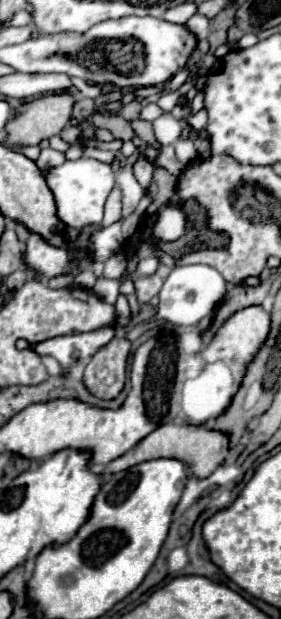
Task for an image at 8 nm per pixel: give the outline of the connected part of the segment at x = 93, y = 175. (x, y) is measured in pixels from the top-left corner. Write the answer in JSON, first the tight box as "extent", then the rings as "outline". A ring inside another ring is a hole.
{"extent":[44,157,116,227],"outline":[[[80,157],[74,161],[66,159],[62,165],[50,167],[44,173],[44,177],[46,177],[50,191],[54,193],[56,217],[62,219],[62,223],[66,227],[84,227],[84,225],[92,225],[92,223],[96,223],[96,225],[102,223],[106,197],[110,195],[110,191],[116,185],[114,171],[108,163],[102,163],[102,161],[90,159],[90,157]]]}

